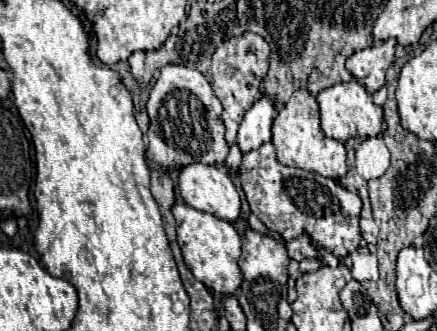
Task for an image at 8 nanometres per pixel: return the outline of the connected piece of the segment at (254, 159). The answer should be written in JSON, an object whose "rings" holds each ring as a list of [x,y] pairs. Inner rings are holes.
{"rings":[[[263,143],[257,151],[243,155],[239,179],[251,211],[269,229],[281,233],[285,241],[307,233],[313,245],[327,249],[339,259],[351,255],[359,247],[359,213],[363,207],[361,197],[319,173],[279,163],[273,143]]]}

